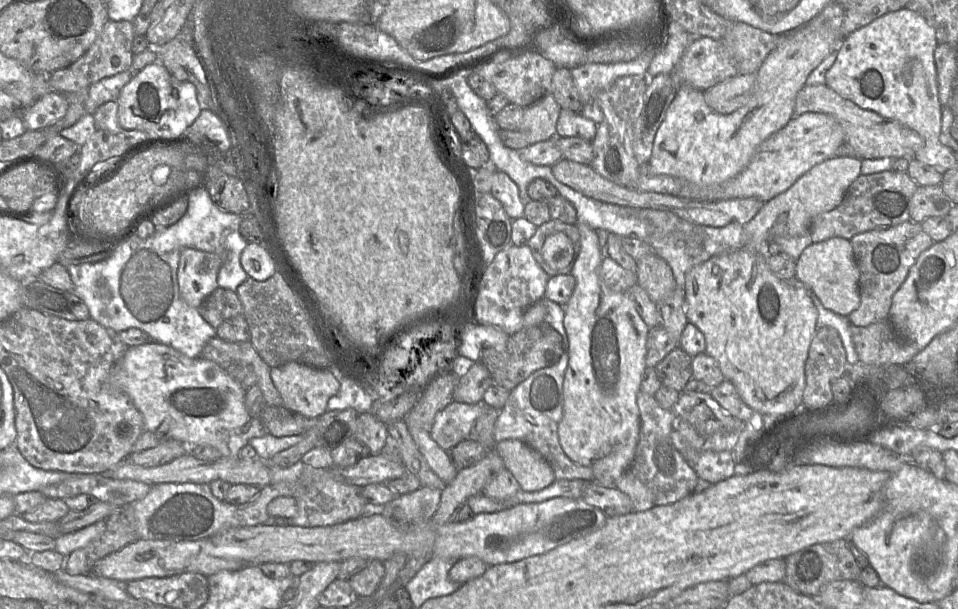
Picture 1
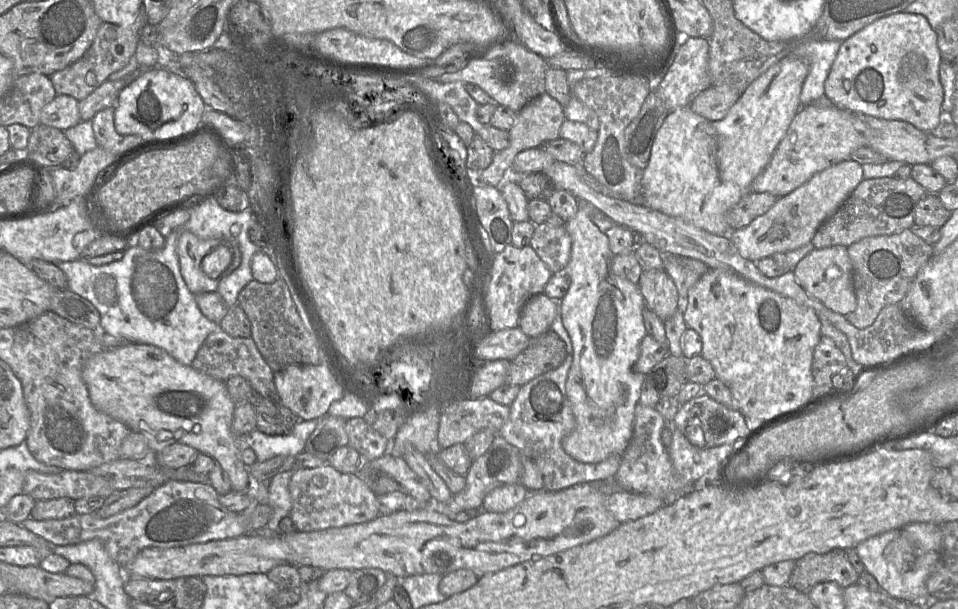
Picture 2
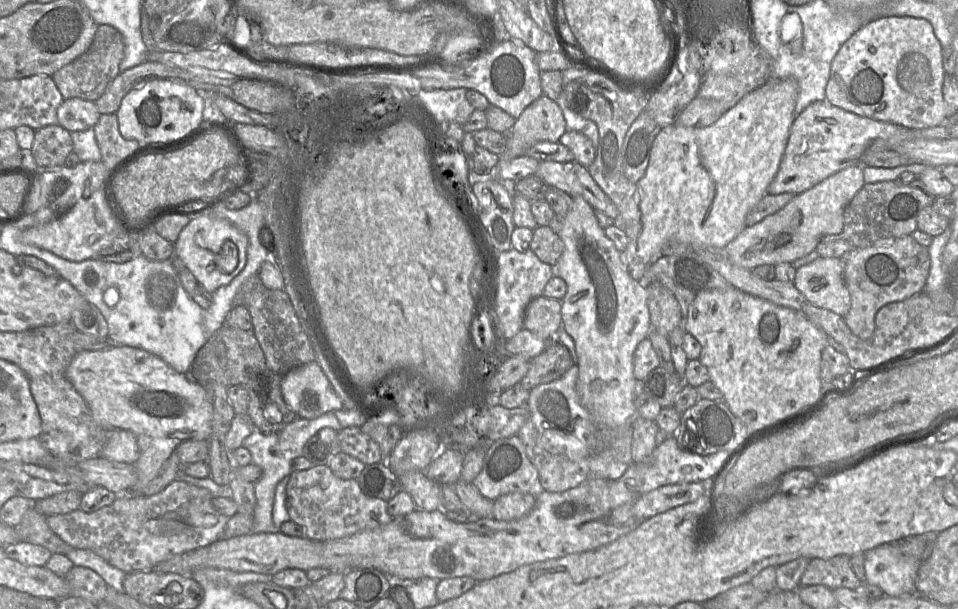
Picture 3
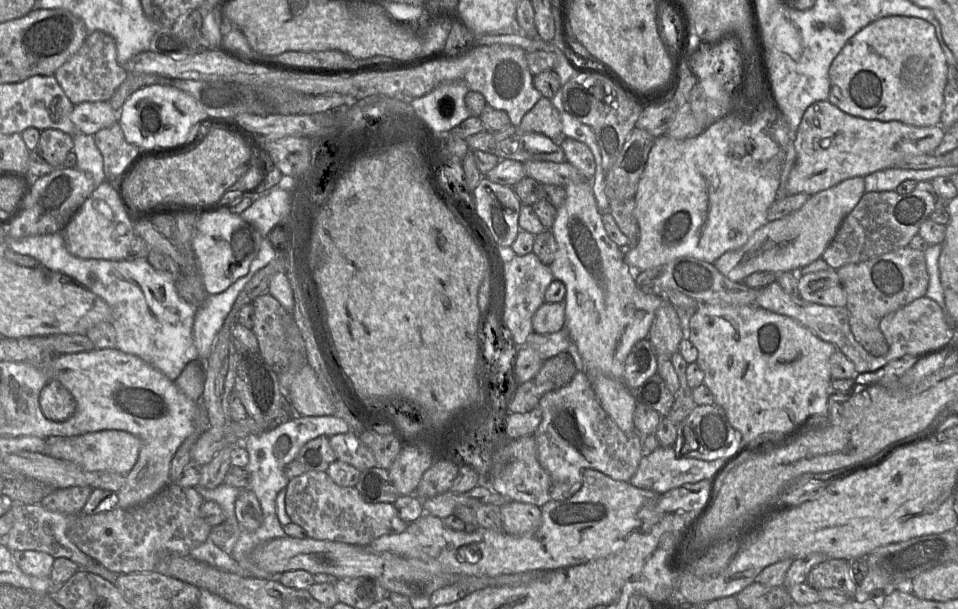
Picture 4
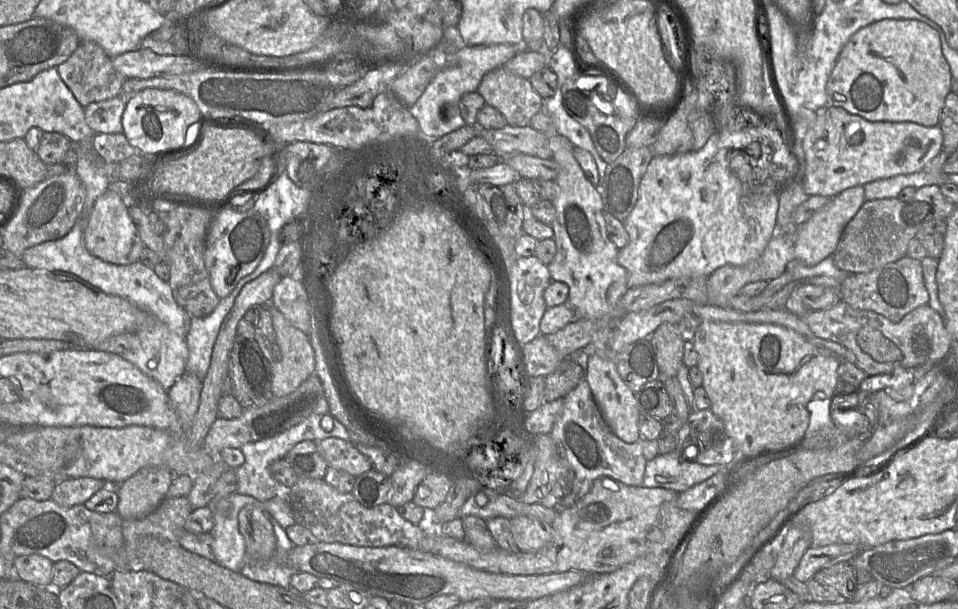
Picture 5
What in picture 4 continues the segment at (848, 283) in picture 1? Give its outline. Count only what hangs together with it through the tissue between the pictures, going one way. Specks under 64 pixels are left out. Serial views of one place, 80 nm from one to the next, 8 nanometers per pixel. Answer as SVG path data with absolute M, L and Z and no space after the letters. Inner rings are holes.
M834 269L800 275L798 290L799 297L810 303L829 307L845 307L847 304L846 293Z

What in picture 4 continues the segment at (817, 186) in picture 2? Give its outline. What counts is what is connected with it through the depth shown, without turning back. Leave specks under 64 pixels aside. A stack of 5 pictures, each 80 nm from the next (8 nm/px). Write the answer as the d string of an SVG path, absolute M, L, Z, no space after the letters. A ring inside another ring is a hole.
M853 177L810 196L801 209L767 222L752 234L743 247L724 253L713 264L721 274L734 282L743 282L755 272L782 273L811 264L821 258L844 218L859 203L865 194L864 186L864 177Z

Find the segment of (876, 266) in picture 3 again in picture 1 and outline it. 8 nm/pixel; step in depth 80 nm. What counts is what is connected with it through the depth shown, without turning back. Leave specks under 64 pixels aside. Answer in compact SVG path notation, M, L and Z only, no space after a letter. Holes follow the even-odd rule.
M909 220L887 229L857 234L850 242L860 271L860 305L848 316L848 320L853 326L867 327L888 319L893 295L906 280L920 254L934 241L923 231L921 224Z

